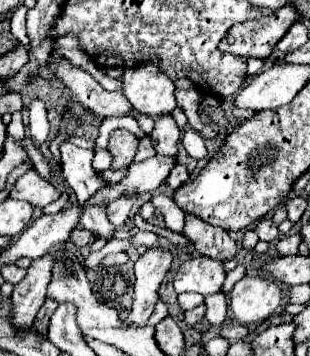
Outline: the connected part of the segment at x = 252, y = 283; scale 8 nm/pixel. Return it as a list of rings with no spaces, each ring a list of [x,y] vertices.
[[[244,276],[234,284],[230,294],[232,316],[244,324],[254,326],[264,322],[280,306],[280,288],[260,276]]]

